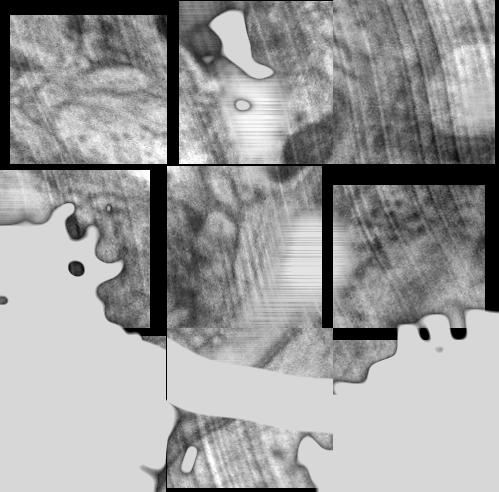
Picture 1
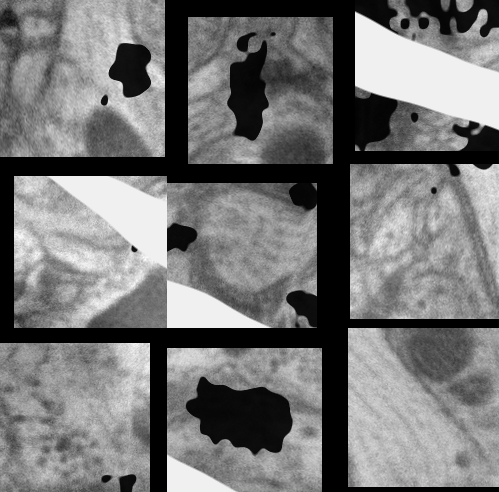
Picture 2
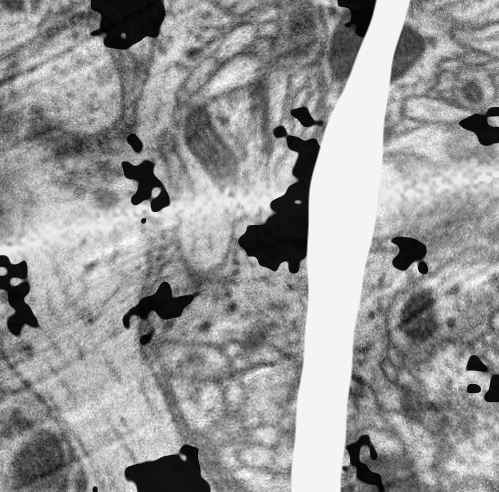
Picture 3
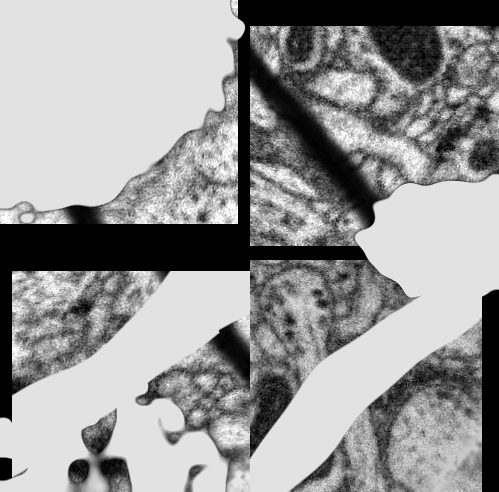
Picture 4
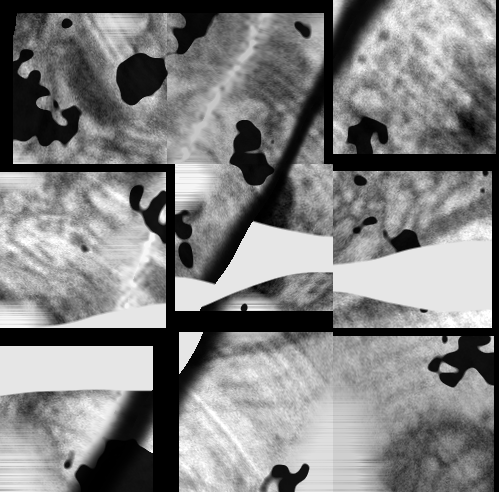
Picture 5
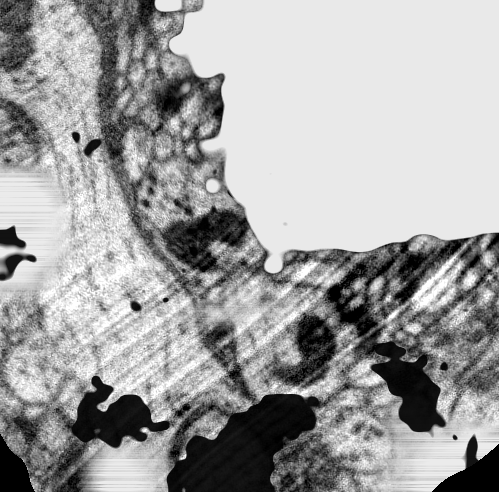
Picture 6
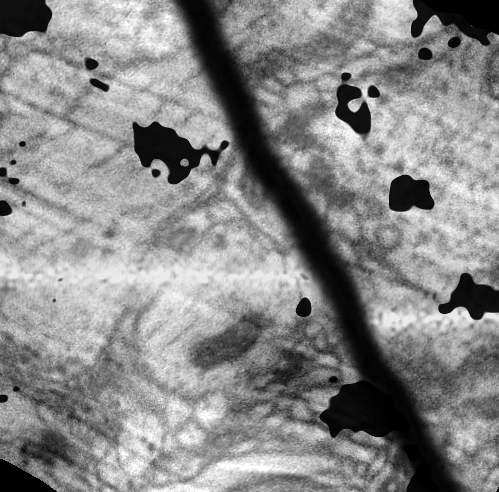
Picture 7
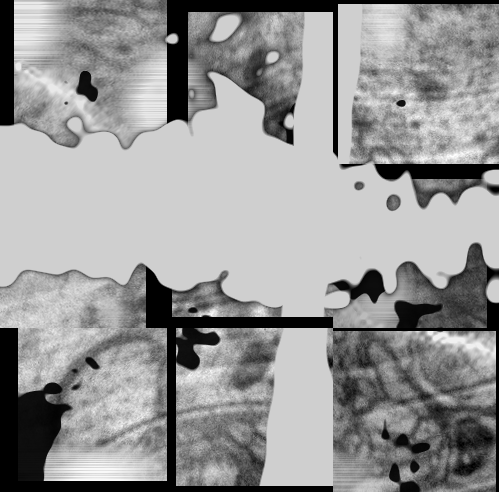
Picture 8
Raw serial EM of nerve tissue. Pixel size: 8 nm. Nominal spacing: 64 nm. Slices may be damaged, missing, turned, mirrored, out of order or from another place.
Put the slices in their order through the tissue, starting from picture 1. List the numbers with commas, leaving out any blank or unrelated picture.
1, 2, 3, 4, 5, 6, 7, 8

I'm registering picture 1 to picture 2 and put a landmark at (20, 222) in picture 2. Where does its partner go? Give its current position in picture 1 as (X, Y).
(60, 85)

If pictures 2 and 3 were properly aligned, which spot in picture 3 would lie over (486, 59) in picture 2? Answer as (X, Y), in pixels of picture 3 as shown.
(217, 77)

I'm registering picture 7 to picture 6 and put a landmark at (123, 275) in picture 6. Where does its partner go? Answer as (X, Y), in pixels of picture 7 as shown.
(203, 121)

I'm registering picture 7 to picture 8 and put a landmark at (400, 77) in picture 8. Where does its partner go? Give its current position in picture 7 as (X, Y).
(402, 161)

